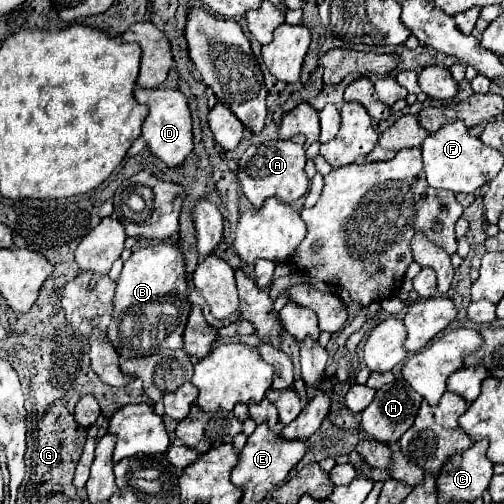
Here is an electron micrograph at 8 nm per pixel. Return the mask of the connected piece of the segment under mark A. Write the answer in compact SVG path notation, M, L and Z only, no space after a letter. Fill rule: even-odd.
M295 135L293 139L287 139L287 141L279 139L279 141L249 145L249 149L239 159L237 177L239 177L239 183L241 183L243 195L255 207L261 207L267 197L275 197L283 203L291 203L307 191L309 179L305 177L305 171L303 171L305 161L307 161L303 143L305 143L305 137Z

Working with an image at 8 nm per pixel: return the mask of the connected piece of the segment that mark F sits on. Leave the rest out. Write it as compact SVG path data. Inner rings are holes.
M461 121L449 123L437 133L429 135L421 145L421 153L427 183L435 189L449 189L453 193L475 193L479 187L489 183L503 165L501 153L497 153L493 147L483 145L479 137L469 135L467 127L461 125Z

